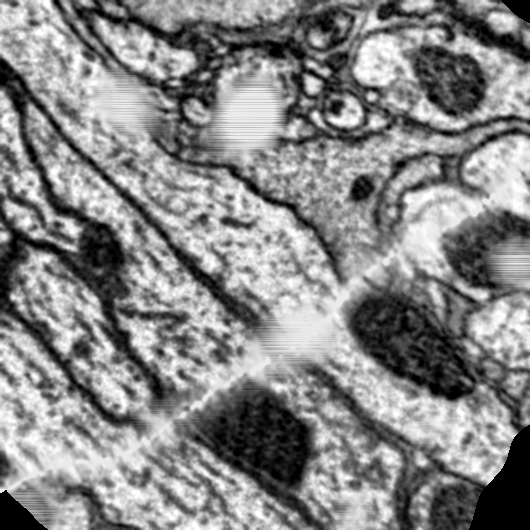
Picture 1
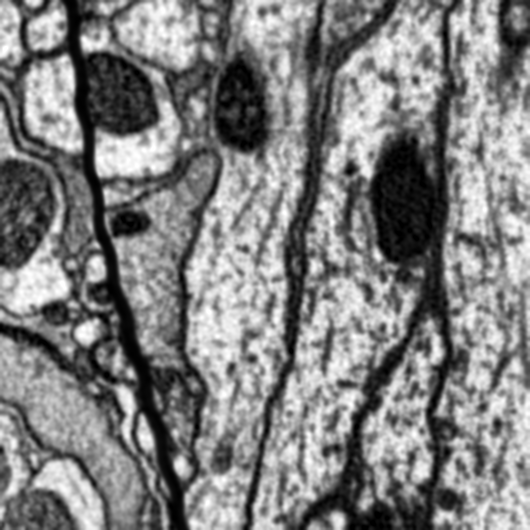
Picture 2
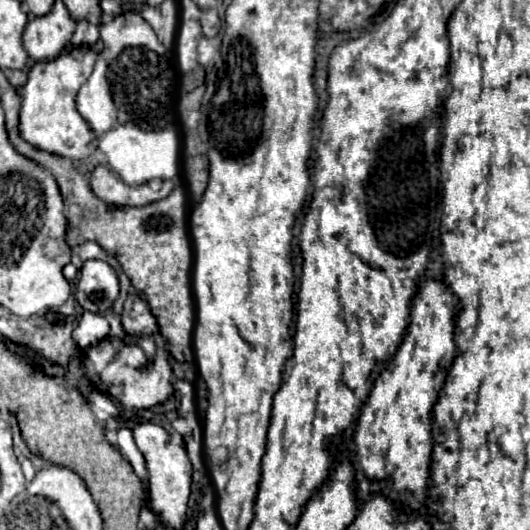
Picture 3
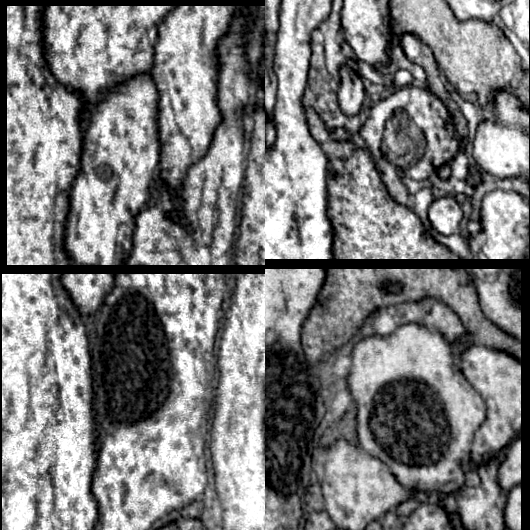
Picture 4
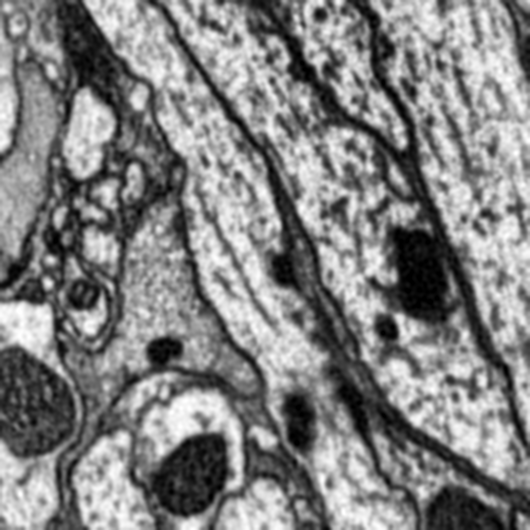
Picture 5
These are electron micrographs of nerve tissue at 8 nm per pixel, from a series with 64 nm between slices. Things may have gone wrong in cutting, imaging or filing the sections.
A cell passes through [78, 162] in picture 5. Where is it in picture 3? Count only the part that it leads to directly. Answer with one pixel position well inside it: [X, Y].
[170, 470]

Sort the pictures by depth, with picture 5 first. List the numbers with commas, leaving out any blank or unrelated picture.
5, 2, 3, 1, 4

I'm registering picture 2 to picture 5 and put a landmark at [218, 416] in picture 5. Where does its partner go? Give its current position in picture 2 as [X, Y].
[162, 139]

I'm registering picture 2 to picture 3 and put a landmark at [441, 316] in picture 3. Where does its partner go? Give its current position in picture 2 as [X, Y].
[440, 316]

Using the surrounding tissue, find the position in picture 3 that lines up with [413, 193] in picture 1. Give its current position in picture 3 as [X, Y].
[130, 182]

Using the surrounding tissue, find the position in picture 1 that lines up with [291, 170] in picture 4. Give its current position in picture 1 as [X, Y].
[211, 203]

